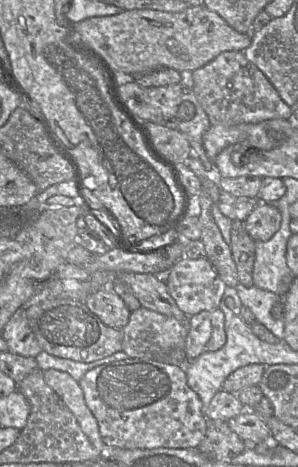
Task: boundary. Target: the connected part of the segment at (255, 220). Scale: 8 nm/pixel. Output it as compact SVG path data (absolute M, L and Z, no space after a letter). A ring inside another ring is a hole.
M260 202L244 220L244 225L255 241L269 241L279 230L281 220L281 213L274 203Z

